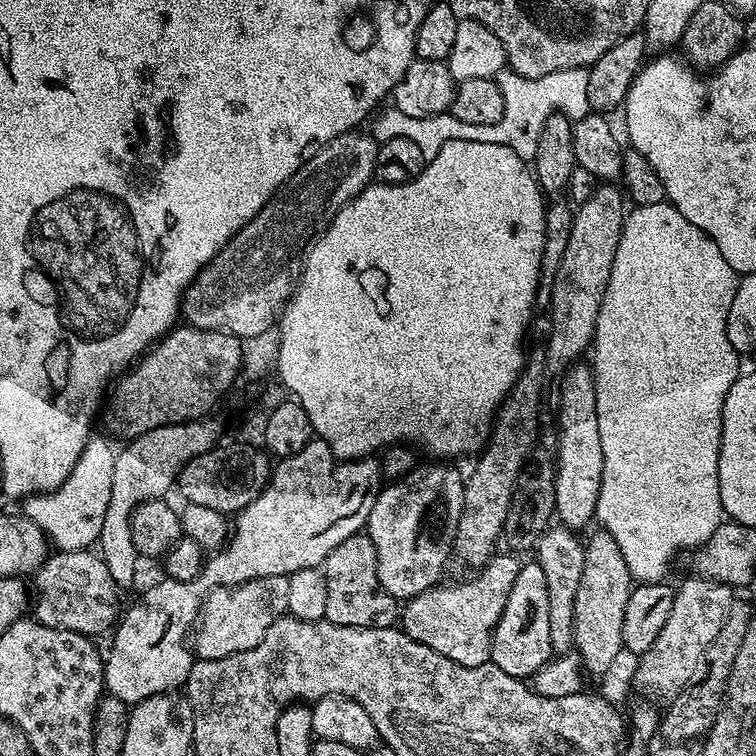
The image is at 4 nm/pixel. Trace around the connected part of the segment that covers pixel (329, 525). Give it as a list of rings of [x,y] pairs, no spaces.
[[[314,438],[306,446],[302,446],[302,450],[298,450],[298,454],[293,456],[283,457],[273,467],[272,474],[268,478],[268,485],[262,490],[262,494],[258,494],[258,498],[254,498],[254,502],[250,502],[250,506],[246,506],[242,511],[235,513],[234,523],[230,528],[230,535],[227,543],[224,544],[219,551],[213,551],[211,555],[204,561],[204,569],[200,571],[200,575],[190,583],[182,582],[181,580],[170,580],[160,578],[157,584],[152,584],[132,605],[127,605],[126,611],[121,615],[115,629],[116,637],[112,640],[112,649],[106,652],[104,661],[104,687],[107,695],[114,698],[122,698],[122,702],[126,702],[129,706],[142,702],[151,696],[157,696],[163,692],[174,692],[183,689],[188,682],[188,675],[194,663],[194,652],[184,639],[193,631],[194,625],[197,623],[200,606],[204,602],[204,597],[214,588],[235,588],[237,584],[245,584],[251,580],[261,580],[262,578],[270,578],[271,576],[292,576],[298,570],[303,568],[320,568],[323,565],[324,559],[330,554],[330,550],[334,550],[334,546],[338,546],[338,542],[346,542],[346,538],[350,538],[356,532],[361,531],[367,525],[368,515],[374,506],[376,496],[379,494],[382,487],[382,477],[380,475],[380,465],[375,459],[361,458],[358,460],[337,460],[336,456],[330,450],[330,446],[325,440]]]

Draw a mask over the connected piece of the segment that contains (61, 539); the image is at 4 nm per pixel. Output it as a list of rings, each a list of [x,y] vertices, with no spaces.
[[[99,434],[93,435],[79,452],[78,462],[62,486],[23,501],[23,515],[37,524],[59,551],[83,552],[99,541],[102,518],[106,518],[106,506],[110,506],[110,481],[114,475],[116,453],[117,449],[111,448]]]

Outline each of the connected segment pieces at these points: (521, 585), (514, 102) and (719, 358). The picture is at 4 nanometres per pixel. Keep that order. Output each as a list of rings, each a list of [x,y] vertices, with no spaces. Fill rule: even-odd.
[[[535,562],[521,563],[518,570],[518,578],[514,578],[514,587],[510,589],[510,598],[506,598],[506,610],[502,610],[502,618],[498,618],[498,626],[492,635],[492,658],[491,663],[498,666],[498,670],[506,670],[506,674],[517,678],[530,678],[548,660],[552,659],[554,653],[550,646],[550,601],[546,595],[546,574],[542,574],[542,566]]]
[[[505,66],[494,79],[502,91],[504,112],[499,122],[490,127],[462,122],[454,118],[451,111],[430,118],[410,118],[410,114],[402,114],[402,110],[388,106],[383,109],[384,113],[383,111],[379,113],[380,120],[371,121],[373,124],[372,128],[370,127],[370,134],[378,142],[390,138],[410,138],[410,142],[415,142],[422,150],[422,156],[426,162],[436,158],[442,146],[446,146],[446,142],[459,140],[508,145],[519,157],[529,161],[536,155],[538,139],[541,137],[546,118],[559,112],[575,122],[591,111],[589,99],[586,98],[589,81],[588,68],[572,67],[570,70],[554,71],[553,74],[543,75],[542,78],[528,79]]]
[[[667,202],[654,206],[633,207],[627,213],[624,229],[618,242],[618,250],[614,258],[614,266],[610,274],[608,289],[602,302],[602,310],[596,323],[596,339],[590,349],[590,367],[596,373],[596,397],[598,398],[598,435],[602,438],[602,486],[598,494],[598,506],[595,519],[600,520],[599,527],[609,532],[618,542],[618,550],[622,550],[622,558],[626,558],[626,566],[630,570],[633,581],[655,584],[663,581],[672,564],[676,552],[683,548],[695,550],[716,533],[724,516],[724,501],[718,490],[718,450],[722,438],[722,402],[726,402],[726,394],[730,386],[734,386],[736,377],[741,375],[741,353],[730,346],[730,338],[726,334],[726,318],[730,310],[730,302],[734,302],[734,294],[738,283],[738,273],[732,268],[718,266],[700,266],[702,262],[688,262],[682,254],[676,254],[672,234],[678,228],[682,230],[682,218],[676,218],[678,210]]]

